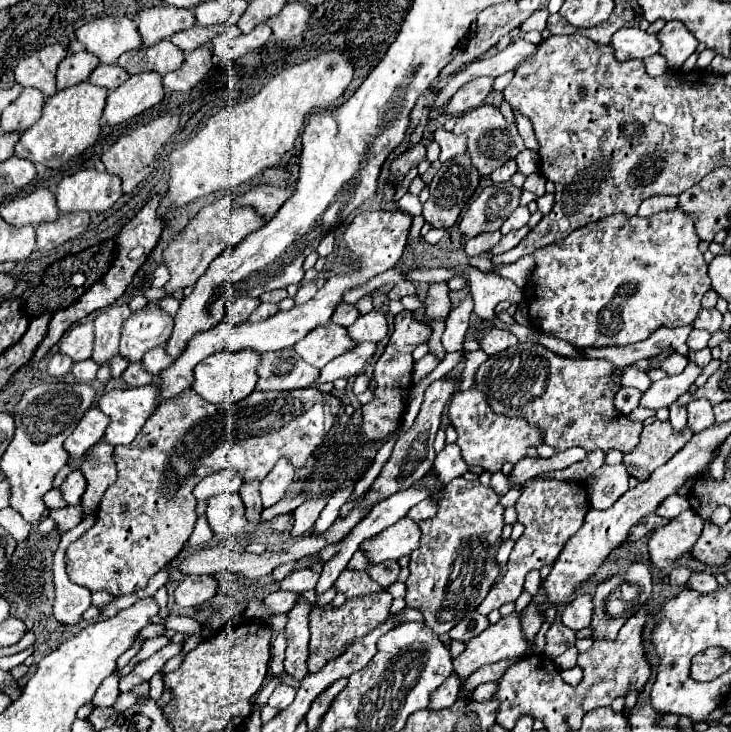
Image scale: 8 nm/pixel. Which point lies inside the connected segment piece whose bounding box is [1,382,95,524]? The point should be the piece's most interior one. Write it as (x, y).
(46, 414)

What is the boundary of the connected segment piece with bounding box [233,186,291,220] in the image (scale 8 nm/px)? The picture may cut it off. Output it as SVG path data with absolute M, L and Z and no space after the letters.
M255 186L243 196L235 198L235 206L251 206L259 216L269 220L283 202L291 196L291 188L277 188L277 186Z

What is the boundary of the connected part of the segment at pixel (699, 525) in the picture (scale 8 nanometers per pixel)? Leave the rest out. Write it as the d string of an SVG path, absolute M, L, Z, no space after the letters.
M685 510L669 524L657 528L649 538L649 554L655 568L669 568L697 542L703 530L703 518L693 510Z

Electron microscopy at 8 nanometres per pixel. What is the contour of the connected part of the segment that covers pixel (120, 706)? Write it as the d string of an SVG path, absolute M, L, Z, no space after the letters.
M132 692L120 693L115 703L113 704L113 708L117 713L123 712L124 710L135 704L137 698L138 696Z

